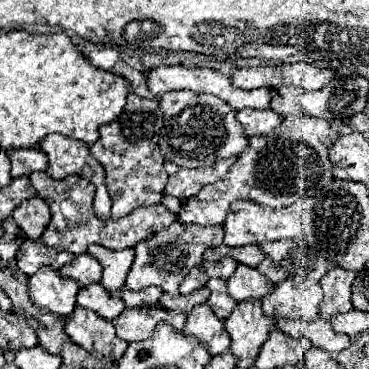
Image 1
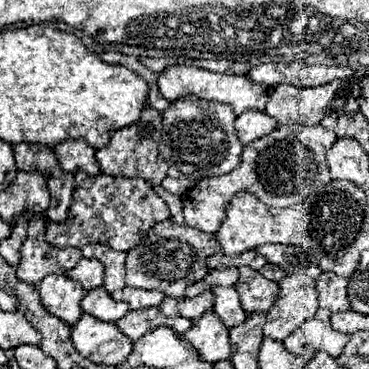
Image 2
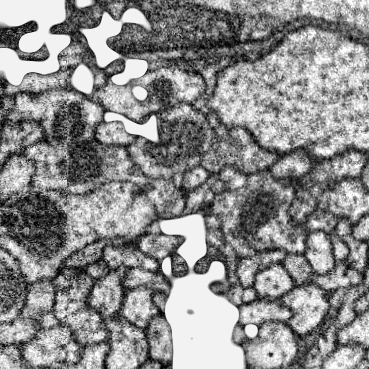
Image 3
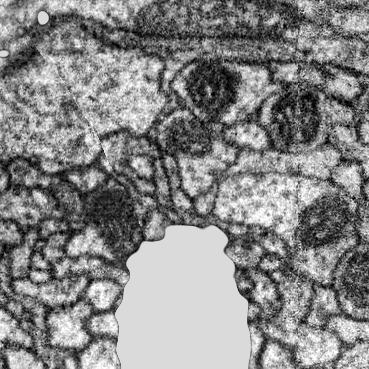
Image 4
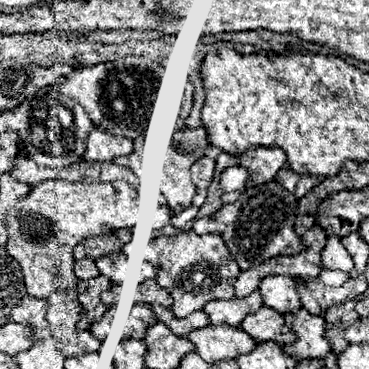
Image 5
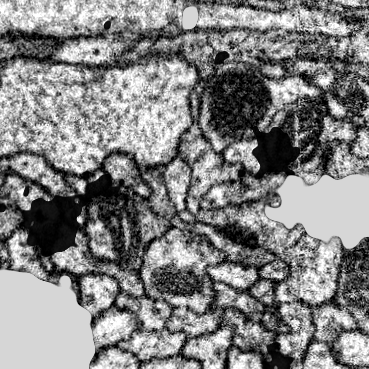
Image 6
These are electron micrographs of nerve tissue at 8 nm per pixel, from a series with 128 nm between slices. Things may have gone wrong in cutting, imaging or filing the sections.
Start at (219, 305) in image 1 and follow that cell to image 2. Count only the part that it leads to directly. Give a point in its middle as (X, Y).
(227, 305)

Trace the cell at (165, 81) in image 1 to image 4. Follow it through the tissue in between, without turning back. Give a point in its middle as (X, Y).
(230, 92)

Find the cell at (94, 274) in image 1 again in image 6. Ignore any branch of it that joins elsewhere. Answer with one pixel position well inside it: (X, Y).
(97, 293)

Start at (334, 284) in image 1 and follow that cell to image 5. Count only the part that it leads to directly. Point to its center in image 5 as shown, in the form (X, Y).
(31, 312)

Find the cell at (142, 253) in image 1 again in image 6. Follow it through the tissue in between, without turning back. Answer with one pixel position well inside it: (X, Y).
(174, 270)

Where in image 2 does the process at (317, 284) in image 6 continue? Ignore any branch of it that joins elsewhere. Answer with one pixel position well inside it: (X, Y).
(338, 229)

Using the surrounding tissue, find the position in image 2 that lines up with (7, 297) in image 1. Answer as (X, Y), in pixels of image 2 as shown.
(11, 297)

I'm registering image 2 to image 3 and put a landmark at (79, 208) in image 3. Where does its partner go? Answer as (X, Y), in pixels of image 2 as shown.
(289, 209)

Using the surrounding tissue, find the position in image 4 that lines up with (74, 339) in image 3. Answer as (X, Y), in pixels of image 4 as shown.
(290, 333)

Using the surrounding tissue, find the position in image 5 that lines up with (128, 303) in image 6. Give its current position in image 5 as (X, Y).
(245, 305)

